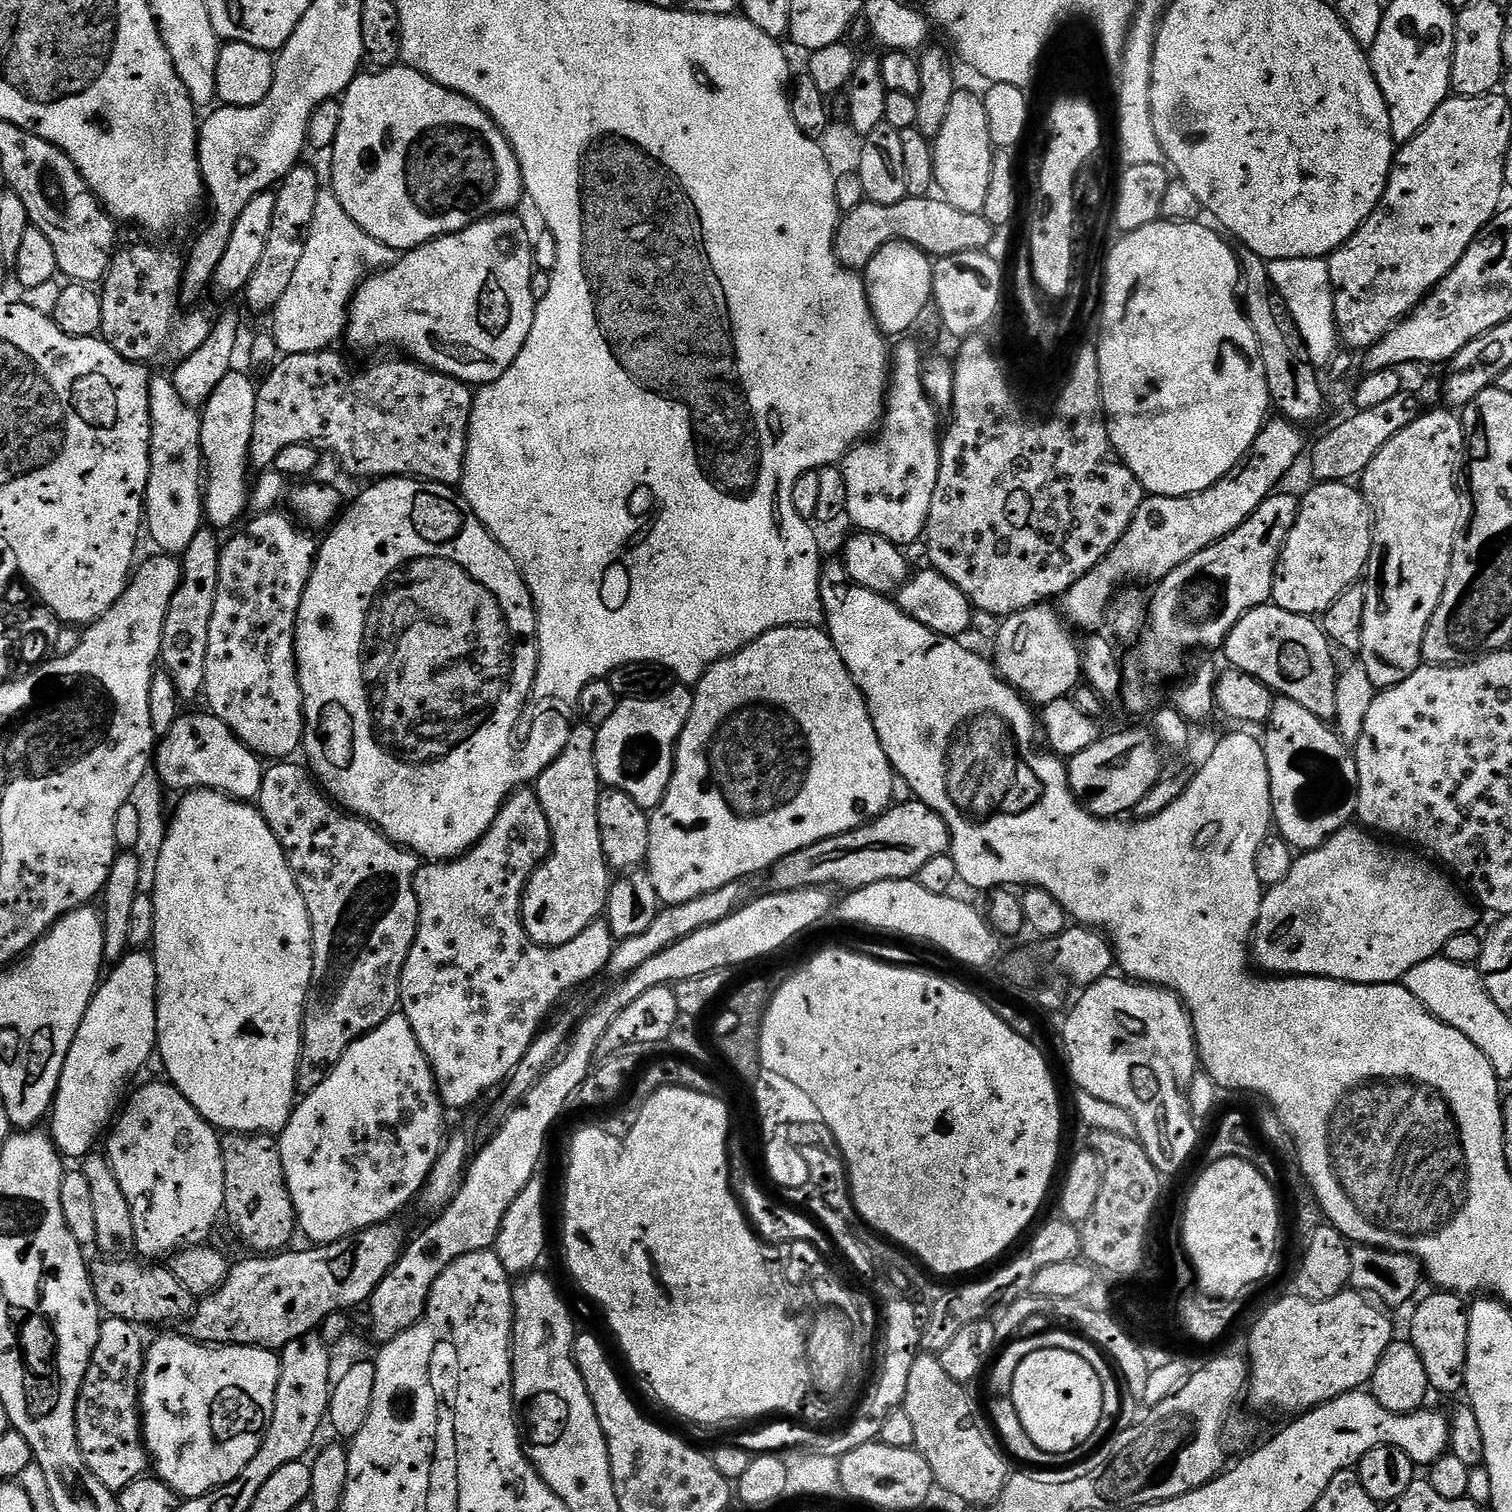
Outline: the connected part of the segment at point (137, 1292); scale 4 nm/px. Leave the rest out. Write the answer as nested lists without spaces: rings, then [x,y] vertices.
[[[108,1258],[91,1269],[92,1289],[101,1309],[109,1317],[140,1324],[180,1324],[192,1319],[198,1298],[174,1278],[171,1267],[147,1268],[144,1264],[131,1264],[128,1258]]]

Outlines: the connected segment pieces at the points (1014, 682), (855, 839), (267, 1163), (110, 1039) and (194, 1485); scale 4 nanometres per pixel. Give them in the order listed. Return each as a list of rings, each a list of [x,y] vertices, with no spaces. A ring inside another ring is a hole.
[[[1037,606],[1027,608],[1021,612],[1007,617],[1001,623],[1000,632],[996,635],[994,647],[994,667],[1000,673],[1000,679],[1005,680],[1015,692],[1019,692],[1025,700],[1036,706],[1043,706],[1071,697],[1072,691],[1076,688],[1076,683],[1082,680],[1082,648],[1074,637],[1068,633],[1066,625],[1060,621],[1060,616],[1052,606]]]
[[[908,798],[905,804],[893,803],[883,816],[869,820],[862,828],[831,836],[782,858],[770,870],[771,887],[777,892],[794,892],[837,884],[843,890],[855,890],[874,882],[910,880],[919,877],[922,866],[926,866],[930,858],[945,855],[951,843],[952,835],[944,819],[921,800]]]
[[[228,1134],[223,1137],[220,1149],[222,1150],[222,1158],[224,1159],[224,1212],[226,1220],[232,1223],[234,1231],[240,1235],[240,1240],[251,1251],[256,1254],[279,1254],[289,1247],[288,1244],[292,1240],[292,1235],[297,1235],[298,1225],[296,1223],[296,1211],[294,1210],[294,1202],[290,1198],[290,1190],[286,1182],[286,1174],[282,1170],[282,1154],[280,1153],[280,1145],[277,1137],[272,1134]]]
[[[129,951],[128,955],[117,961],[113,968],[116,969],[112,973],[109,971],[101,979],[100,987],[96,989],[94,998],[78,1026],[78,1034],[74,1034],[70,1054],[66,1054],[66,1062],[62,1066],[62,1078],[58,1082],[56,1096],[52,1099],[50,1135],[55,1141],[61,1157],[67,1158],[69,1161],[71,1161],[70,1159],[76,1160],[76,1162],[83,1161],[84,1157],[95,1149],[92,1147],[99,1140],[101,1143],[102,1137],[109,1131],[113,1121],[117,1119],[126,1093],[133,1087],[132,1079],[143,1070],[144,1063],[151,1056],[153,1059],[154,1053],[157,1051],[156,963],[151,951]]]
[[[187,1335],[160,1336],[151,1345],[147,1345],[144,1354],[144,1373],[140,1379],[140,1411],[142,1413],[142,1429],[144,1447],[148,1449],[151,1467],[159,1479],[164,1480],[176,1491],[181,1498],[193,1500],[215,1488],[222,1487],[226,1482],[234,1482],[246,1466],[250,1466],[250,1458],[258,1454],[264,1441],[264,1432],[274,1414],[274,1394],[278,1390],[278,1374],[280,1373],[279,1355],[271,1348],[246,1348],[243,1344],[226,1344],[223,1346],[209,1346],[199,1343]]]

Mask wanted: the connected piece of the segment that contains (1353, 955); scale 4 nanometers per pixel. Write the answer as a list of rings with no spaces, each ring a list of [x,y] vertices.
[[[1363,827],[1343,828],[1327,843],[1297,855],[1290,874],[1265,891],[1260,920],[1250,941],[1251,959],[1261,973],[1273,977],[1321,976],[1351,984],[1395,984],[1414,966],[1437,959],[1454,934],[1477,927],[1477,909],[1435,868],[1435,863],[1427,864],[1404,852],[1392,853],[1375,839],[1379,840]]]

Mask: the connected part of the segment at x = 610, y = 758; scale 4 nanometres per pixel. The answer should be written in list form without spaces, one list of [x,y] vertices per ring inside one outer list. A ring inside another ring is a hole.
[[[676,686],[663,699],[621,699],[612,717],[596,728],[596,765],[601,785],[630,794],[645,810],[659,808],[676,768],[676,743],[690,718],[692,697],[687,687]]]

